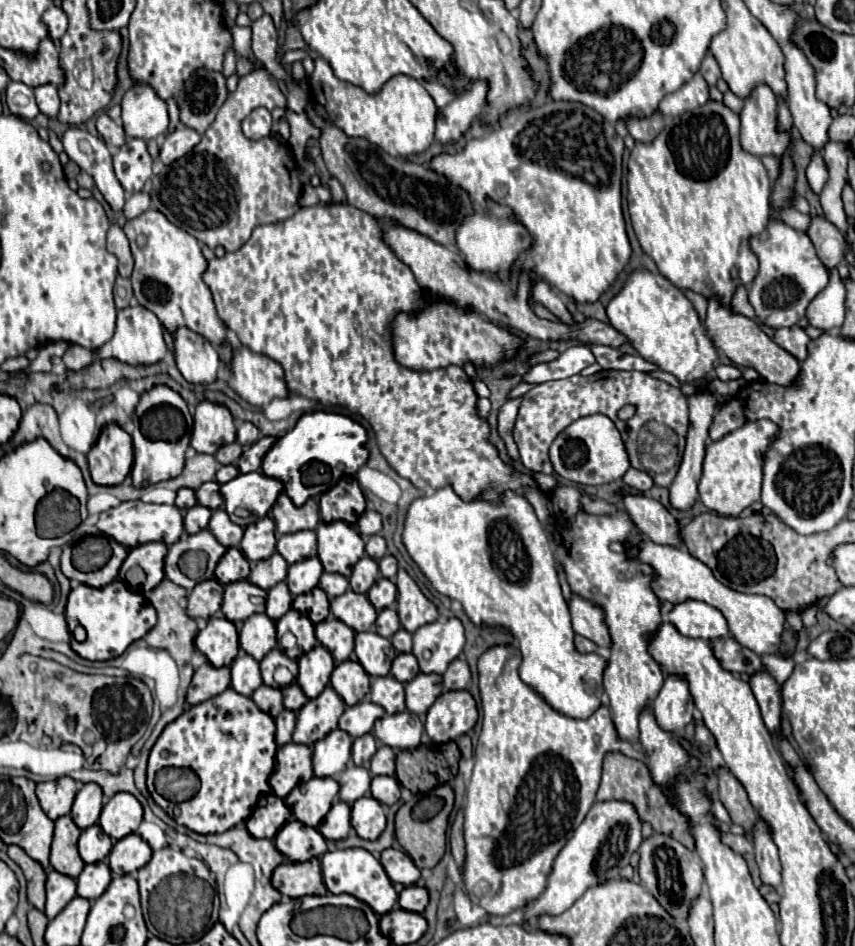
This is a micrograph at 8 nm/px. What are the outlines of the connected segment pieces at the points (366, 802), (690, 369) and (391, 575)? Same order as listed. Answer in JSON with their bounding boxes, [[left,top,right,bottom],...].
[[352,796,386,840],[606,268,718,384],[378,554,398,580]]

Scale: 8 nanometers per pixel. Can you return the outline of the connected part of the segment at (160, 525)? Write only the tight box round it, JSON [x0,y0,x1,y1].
[96,502,184,548]

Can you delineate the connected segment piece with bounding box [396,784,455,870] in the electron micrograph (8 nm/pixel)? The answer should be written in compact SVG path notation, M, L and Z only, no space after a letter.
M443 784L434 789L436 796L441 797L444 801L444 808L428 822L418 822L412 818L410 814L410 804L402 804L400 810L396 812L396 840L398 844L404 848L404 852L412 858L412 862L422 870L422 868L434 868L440 858L444 856L444 848L446 848L446 828L449 825L450 812L454 808L455 795L453 790Z

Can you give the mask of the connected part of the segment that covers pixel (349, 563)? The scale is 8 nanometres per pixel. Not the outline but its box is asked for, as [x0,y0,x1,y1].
[316,522,364,578]

